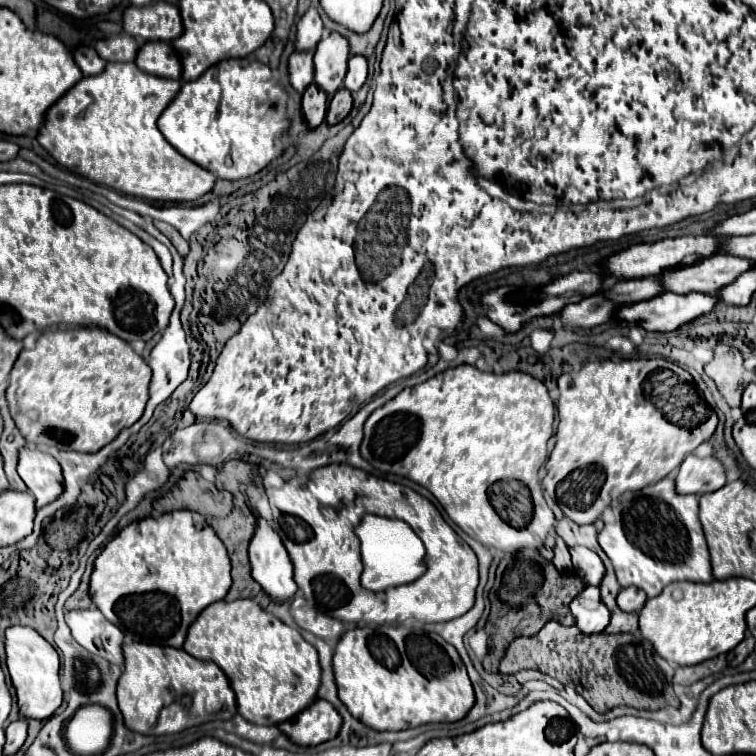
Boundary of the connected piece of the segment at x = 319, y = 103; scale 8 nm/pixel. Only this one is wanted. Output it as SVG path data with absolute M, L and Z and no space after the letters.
M312 83L302 95L302 117L310 129L316 129L326 115L326 95Z

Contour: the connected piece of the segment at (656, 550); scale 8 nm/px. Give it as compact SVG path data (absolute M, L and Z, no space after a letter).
M664 477L662 481L652 483L640 491L624 493L612 507L612 521L608 521L600 531L598 543L602 551L610 557L620 587L634 585L642 589L648 597L656 597L666 585L676 581L708 583L714 579L710 571L710 555L708 555L706 539L698 521L698 497L678 495L674 491L674 477Z

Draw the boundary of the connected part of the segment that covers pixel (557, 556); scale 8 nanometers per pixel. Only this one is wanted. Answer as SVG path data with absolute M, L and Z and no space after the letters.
M556 536L556 540L552 563L560 572L570 572L573 570L573 565L568 546L561 537Z

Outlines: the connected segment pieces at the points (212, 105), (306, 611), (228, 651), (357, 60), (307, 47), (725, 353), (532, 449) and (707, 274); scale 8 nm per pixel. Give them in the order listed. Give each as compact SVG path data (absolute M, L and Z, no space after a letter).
M252 57L226 59L206 69L206 73L202 73L202 77L198 77L196 81L184 83L180 87L180 93L158 117L158 129L178 153L188 157L196 165L212 171L220 179L246 179L258 173L282 153L276 147L276 141L282 139L282 135L290 127L290 121L286 119L286 103L288 93L274 81L268 65Z
M300 591L290 601L290 613L300 629L310 631L316 637L322 637L322 641L330 643L335 651L340 635L344 633L342 621L334 621L334 617L326 617L326 613L318 613L318 609L308 607Z
M252 599L208 605L190 625L182 649L196 659L216 663L226 673L236 695L236 709L250 723L282 723L316 699L320 685L316 649L306 643L296 629L284 625Z
M354 55L348 59L348 73L344 79L344 87L356 95L358 89L366 83L366 75L368 75L368 65L366 59L362 55Z
M310 7L296 25L294 51L298 51L298 53L314 53L320 37L322 37L322 19L320 19L318 11L314 7Z
M718 345L714 349L714 359L704 367L704 373L714 379L720 395L730 407L740 407L740 397L744 391L744 365L736 347Z
M458 365L458 367L446 369L446 371L430 377L428 381L424 381L424 383L416 385L416 387L400 391L386 405L378 407L364 423L364 439L362 439L362 445L360 445L360 455L378 471L394 473L394 475L406 477L406 479L426 487L440 501L440 505L446 509L448 517L466 535L474 537L482 545L494 547L494 549L500 549L500 551L514 551L514 549L524 549L524 547L540 549L544 545L544 541L546 541L546 535L552 531L552 527L556 523L552 509L542 499L542 487L540 487L540 479L538 479L538 469L546 461L546 455L548 455L546 441L554 433L552 423L554 423L554 403L552 403L552 399L548 395L548 389L546 389L546 385L542 381L530 377L528 373L520 373L520 371L510 371L510 373L496 375L496 373L480 371L474 365Z
M714 255L706 257L706 261L698 261L698 265L686 265L686 269L674 269L674 273L662 273L660 281L666 285L666 291L686 295L690 291L698 293L714 293L722 285L728 285L752 267L754 261L728 257L728 255Z

